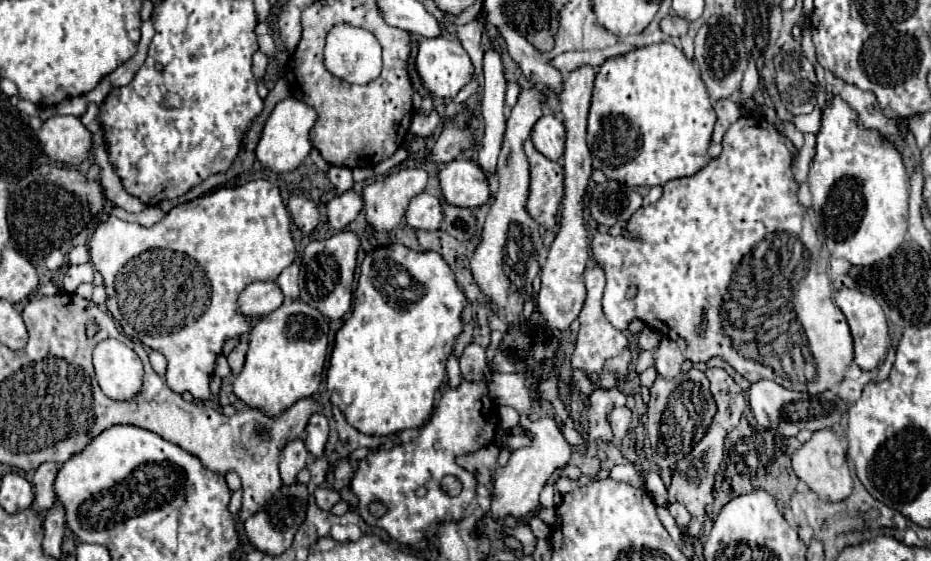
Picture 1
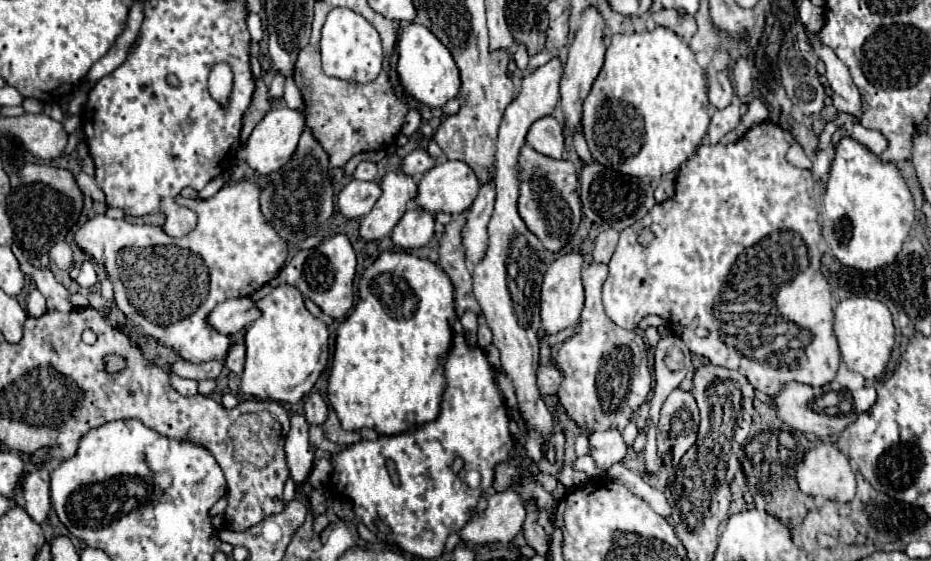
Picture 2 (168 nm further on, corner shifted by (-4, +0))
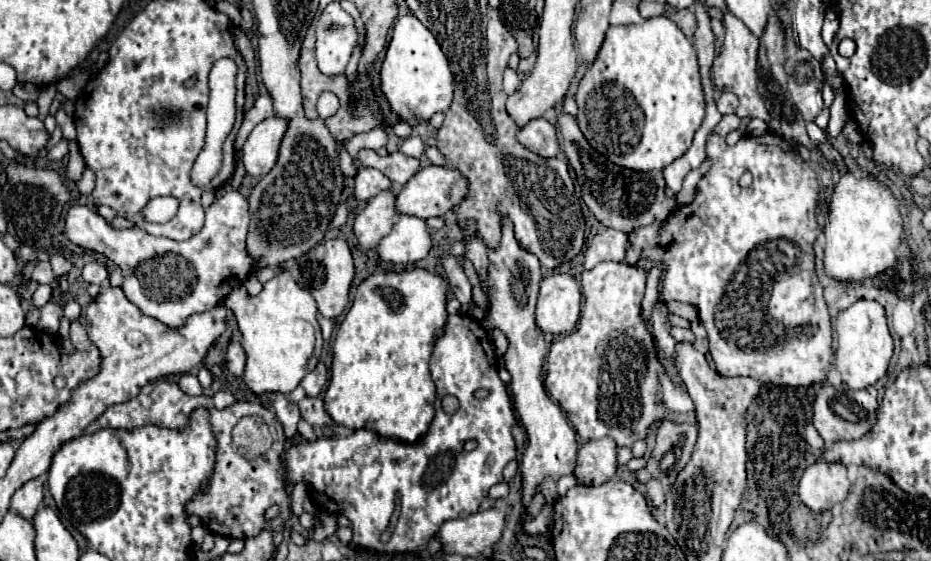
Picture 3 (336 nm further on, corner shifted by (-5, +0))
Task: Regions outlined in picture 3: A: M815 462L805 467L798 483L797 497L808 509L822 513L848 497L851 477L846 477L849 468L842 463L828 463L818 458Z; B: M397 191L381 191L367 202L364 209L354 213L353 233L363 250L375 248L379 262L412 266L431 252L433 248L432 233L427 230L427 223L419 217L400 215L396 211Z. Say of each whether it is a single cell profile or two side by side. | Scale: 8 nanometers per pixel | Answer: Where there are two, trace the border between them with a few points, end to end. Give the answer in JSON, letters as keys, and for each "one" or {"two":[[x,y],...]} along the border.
{"A":"one","B":{"two":[[400,215],[391,226],[389,232],[376,245],[376,248]]}}

